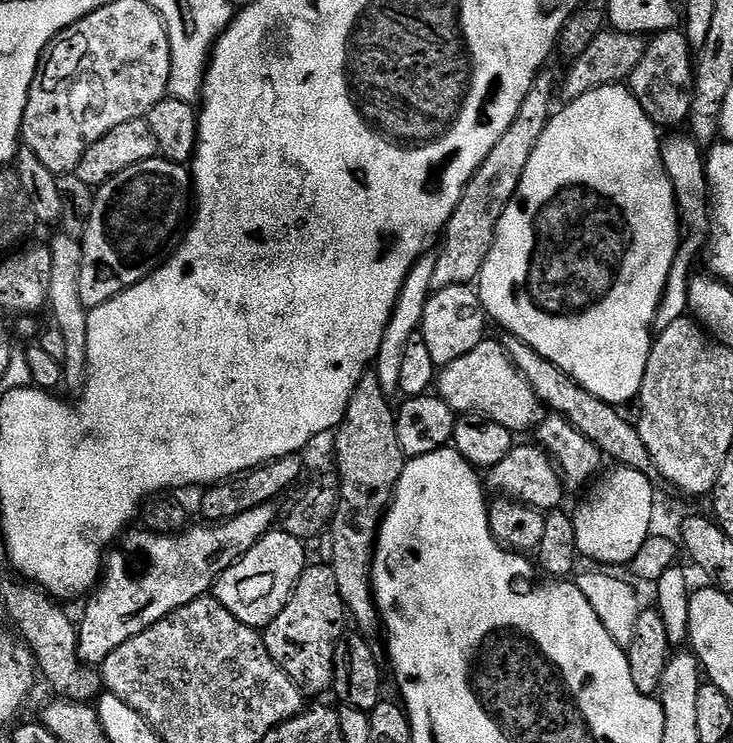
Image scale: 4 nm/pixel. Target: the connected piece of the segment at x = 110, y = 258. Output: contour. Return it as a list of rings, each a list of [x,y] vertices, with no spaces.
[[[157,158],[138,162],[122,174],[114,174],[94,192],[94,210],[84,231],[81,243],[82,274],[80,275],[80,301],[91,310],[114,299],[120,292],[142,282],[151,272],[164,263],[170,249],[181,235],[180,223],[184,220],[184,207],[190,204],[190,172],[185,165],[172,164],[169,160]]]

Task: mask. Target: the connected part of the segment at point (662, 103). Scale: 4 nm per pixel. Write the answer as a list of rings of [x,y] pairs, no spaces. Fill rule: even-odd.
[[[673,30],[657,32],[645,43],[642,62],[634,66],[626,84],[652,123],[661,129],[672,130],[687,121],[695,77],[694,49],[683,31]]]

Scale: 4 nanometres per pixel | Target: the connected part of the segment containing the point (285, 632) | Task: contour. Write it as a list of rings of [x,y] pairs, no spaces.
[[[312,562],[305,567],[304,573],[298,578],[292,597],[288,599],[286,606],[268,623],[267,628],[263,629],[264,645],[270,658],[274,658],[280,669],[309,697],[323,697],[320,695],[332,688],[336,643],[346,632],[344,620],[346,624],[346,609],[342,602],[342,594],[338,594],[338,581],[334,578],[331,563]]]

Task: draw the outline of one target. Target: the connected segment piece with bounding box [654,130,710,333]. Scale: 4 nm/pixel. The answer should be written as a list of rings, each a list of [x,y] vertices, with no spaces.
[[[672,130],[660,141],[660,157],[662,158],[662,166],[670,178],[670,186],[674,190],[674,198],[676,199],[676,209],[680,219],[680,248],[676,251],[674,266],[670,266],[670,274],[666,278],[664,293],[656,311],[654,328],[657,333],[666,330],[666,326],[670,326],[670,322],[683,320],[689,315],[688,295],[694,277],[692,263],[695,262],[699,252],[701,255],[707,249],[710,231],[708,175],[704,165],[705,149],[687,131]]]

